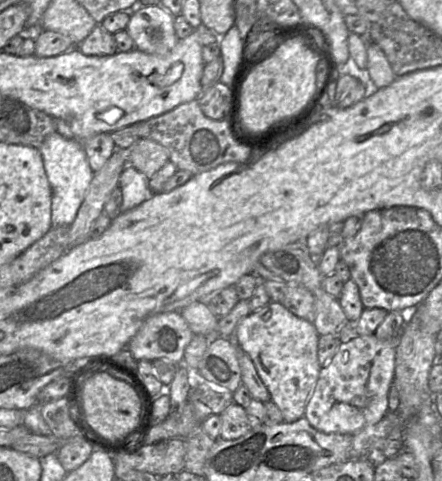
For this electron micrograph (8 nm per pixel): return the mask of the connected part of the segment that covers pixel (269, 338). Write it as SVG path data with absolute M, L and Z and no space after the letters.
M273 301L244 317L235 329L234 342L253 361L286 422L295 422L305 415L322 369L317 354L319 338L312 322L298 318L281 303Z

